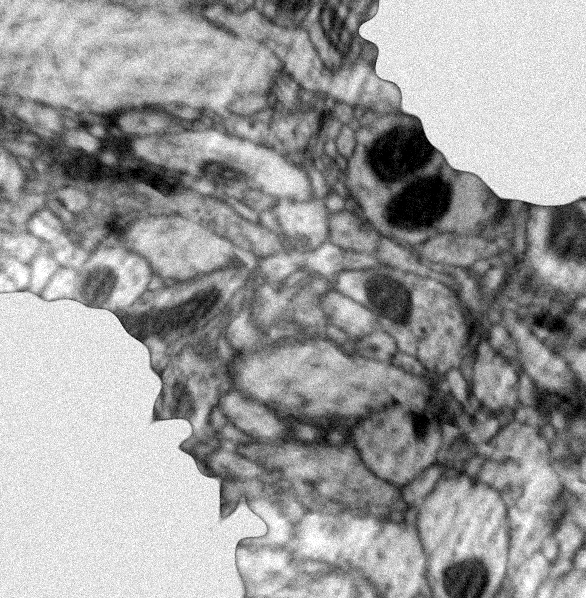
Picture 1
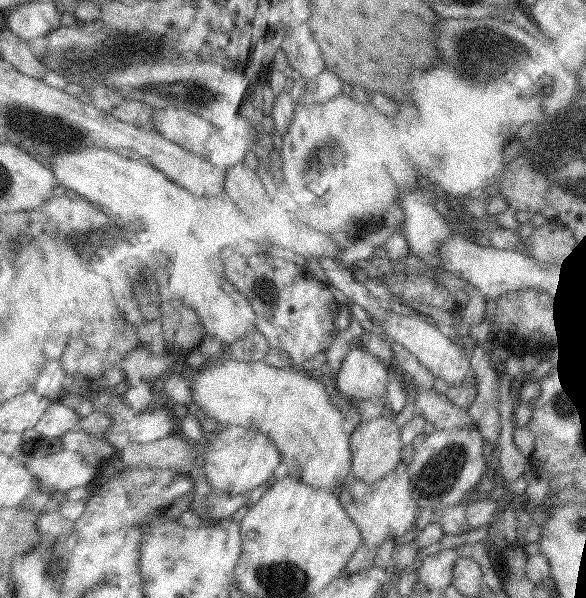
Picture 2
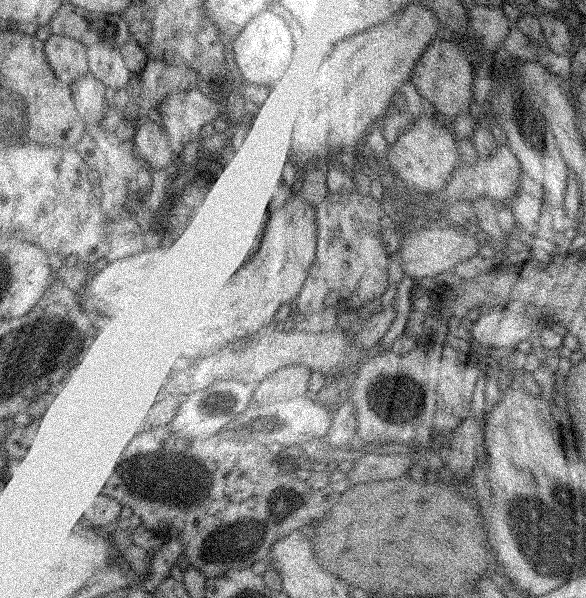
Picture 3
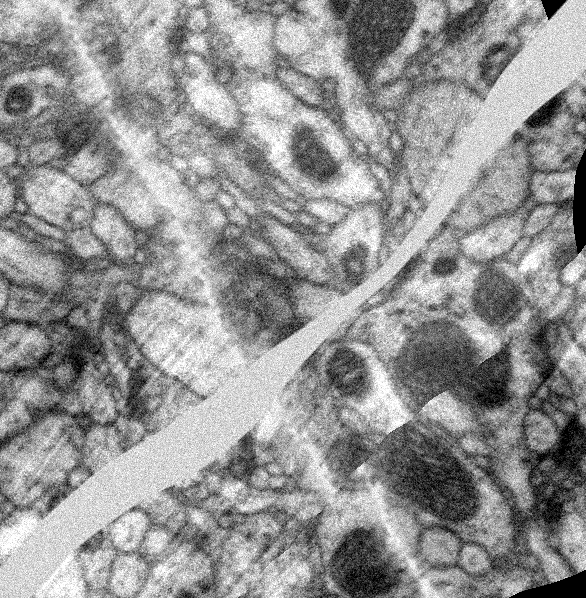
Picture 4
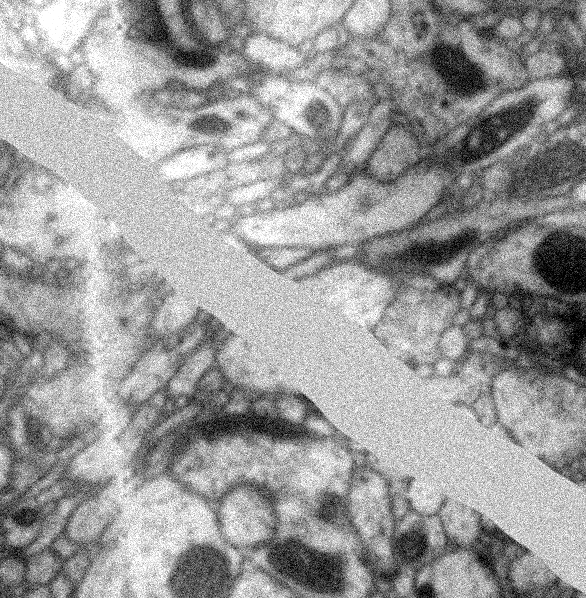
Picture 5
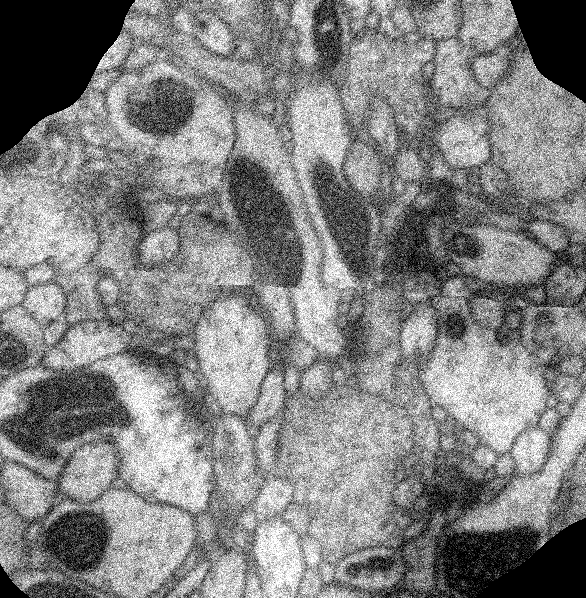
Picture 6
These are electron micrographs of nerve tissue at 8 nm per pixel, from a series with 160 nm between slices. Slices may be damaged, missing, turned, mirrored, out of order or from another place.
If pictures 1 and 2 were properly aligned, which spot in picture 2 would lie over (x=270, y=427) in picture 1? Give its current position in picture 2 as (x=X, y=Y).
(x=153, y=424)

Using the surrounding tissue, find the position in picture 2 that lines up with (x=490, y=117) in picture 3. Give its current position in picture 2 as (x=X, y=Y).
(x=416, y=440)

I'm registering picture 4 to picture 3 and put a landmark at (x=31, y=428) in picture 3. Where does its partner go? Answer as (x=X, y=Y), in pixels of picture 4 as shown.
(x=473, y=431)

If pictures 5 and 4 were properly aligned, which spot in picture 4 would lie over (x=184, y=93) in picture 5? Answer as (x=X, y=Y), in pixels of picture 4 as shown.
(x=329, y=101)

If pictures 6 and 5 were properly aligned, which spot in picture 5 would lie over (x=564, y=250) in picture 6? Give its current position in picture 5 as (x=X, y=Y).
(x=233, y=35)

